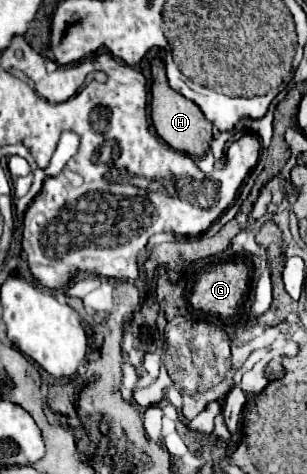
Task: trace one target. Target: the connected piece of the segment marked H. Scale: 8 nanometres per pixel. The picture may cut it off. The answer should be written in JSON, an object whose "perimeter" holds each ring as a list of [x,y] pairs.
{"perimeter":[[[156,57],[152,61],[152,123],[156,127],[156,133],[176,151],[182,151],[186,155],[204,155],[208,151],[208,141],[212,139],[212,125],[206,121],[204,113],[194,105],[194,101],[182,97],[174,89],[170,89],[166,79],[164,63]]]}

